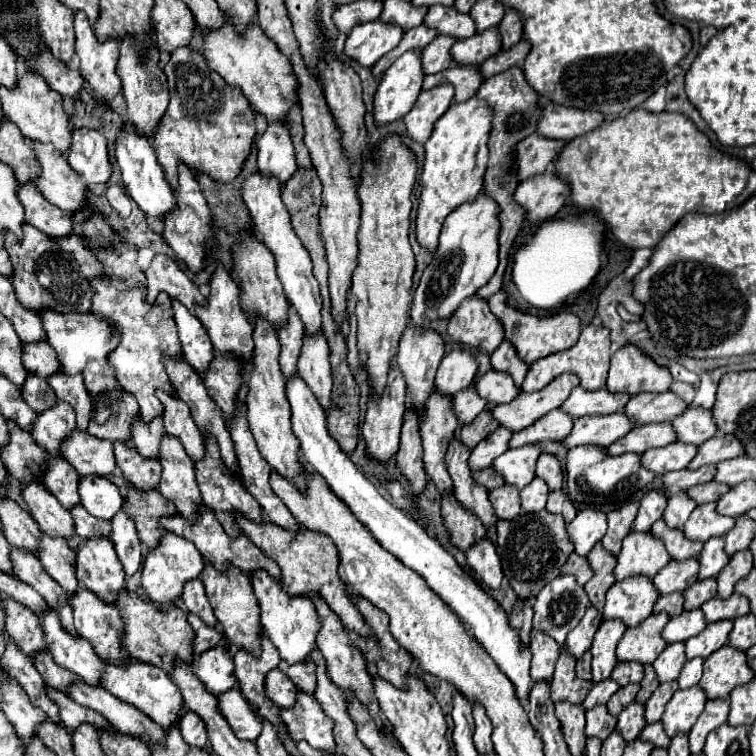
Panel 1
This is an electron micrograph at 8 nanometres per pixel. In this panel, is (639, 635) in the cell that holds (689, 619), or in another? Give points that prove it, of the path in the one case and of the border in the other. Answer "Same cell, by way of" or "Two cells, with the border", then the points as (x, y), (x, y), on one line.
Two cells, with the border (668, 644), (664, 640), (664, 638), (662, 638), (662, 630), (664, 629), (664, 626), (666, 626), (666, 624), (670, 621), (671, 617)

